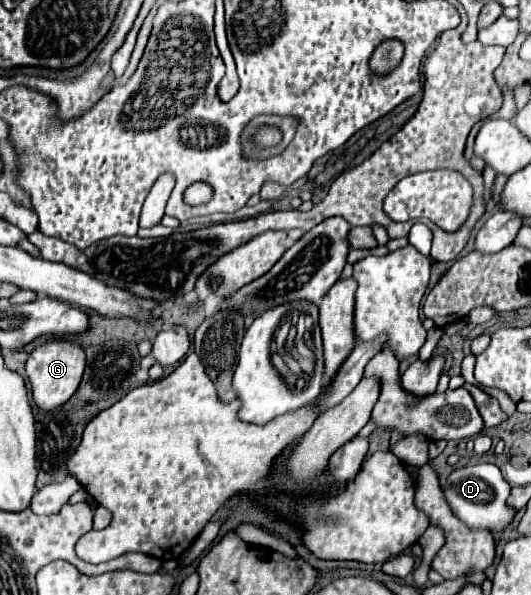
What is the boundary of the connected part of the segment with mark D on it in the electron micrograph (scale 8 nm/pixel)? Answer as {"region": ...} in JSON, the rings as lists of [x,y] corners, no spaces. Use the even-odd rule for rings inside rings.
{"region":[[[478,463],[474,467],[456,469],[448,477],[448,485],[444,487],[444,497],[460,521],[464,521],[468,527],[488,531],[500,531],[514,519],[514,511],[506,505],[508,495],[510,485],[504,481],[500,469],[492,463]]]}

